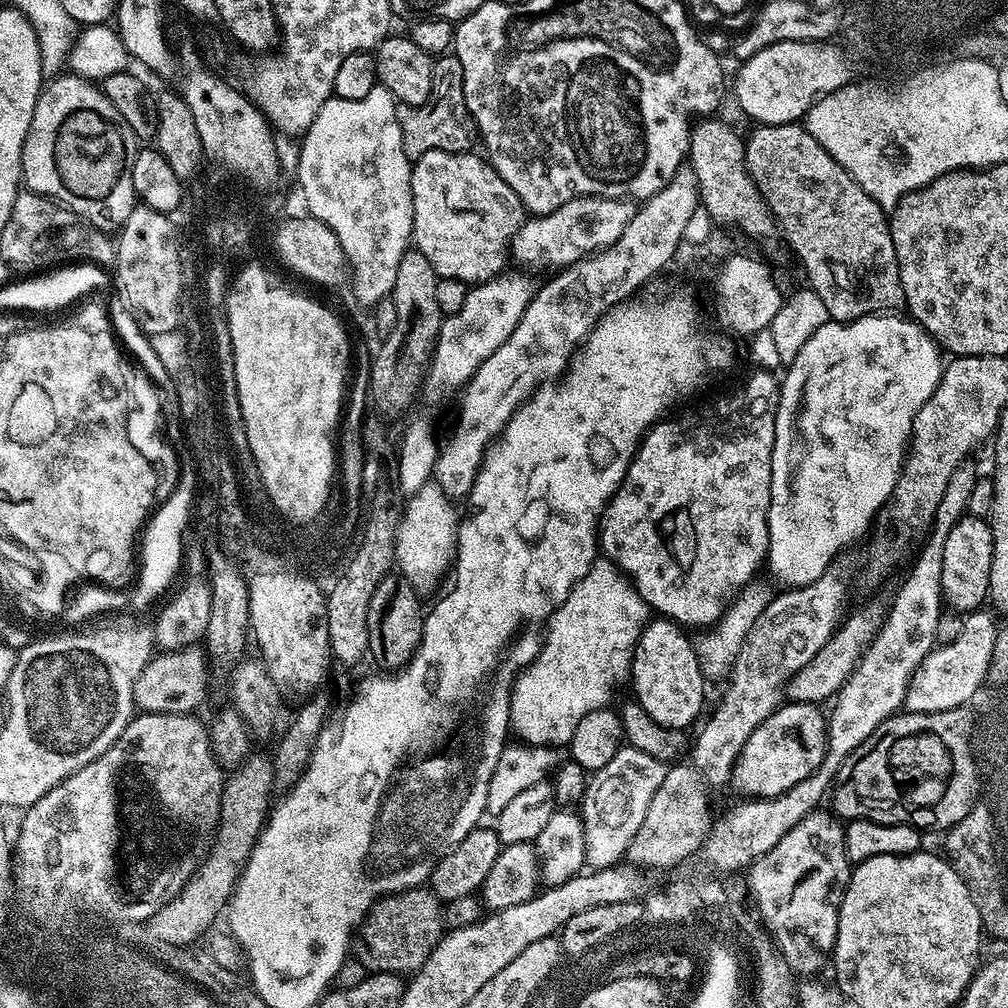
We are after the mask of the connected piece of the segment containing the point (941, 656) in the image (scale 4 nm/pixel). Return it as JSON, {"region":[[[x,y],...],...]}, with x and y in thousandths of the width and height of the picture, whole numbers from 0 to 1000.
{"region":[[[969,605],[956,611],[956,620],[946,637],[926,643],[902,673],[896,701],[902,706],[938,707],[952,701],[977,680],[980,662],[986,649],[990,626],[989,612],[983,606]]]}

